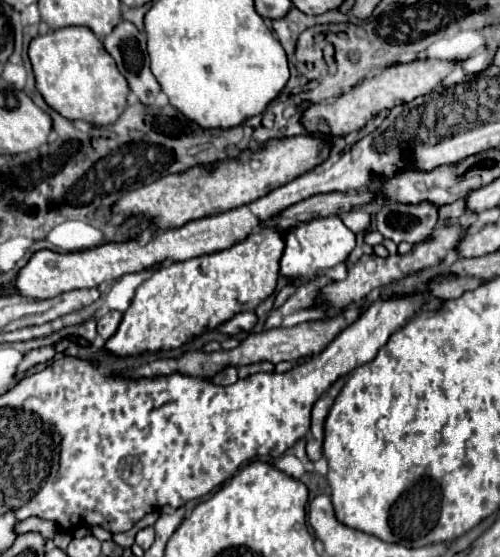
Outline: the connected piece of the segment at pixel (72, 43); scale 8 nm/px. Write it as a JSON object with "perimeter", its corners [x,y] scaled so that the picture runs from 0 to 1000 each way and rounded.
{"perimeter":[[[126,48],[70,66],[58,77],[58,106],[78,167],[126,210],[166,214],[182,224],[222,224],[246,203],[258,153],[178,48]]]}

